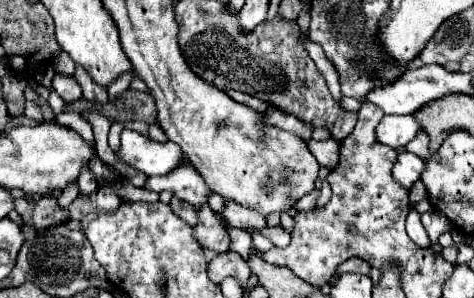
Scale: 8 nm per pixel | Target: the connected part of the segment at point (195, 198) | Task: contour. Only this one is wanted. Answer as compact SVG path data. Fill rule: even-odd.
M190 162L182 164L182 168L174 168L174 172L168 172L166 176L148 178L144 188L156 190L156 192L170 190L174 192L176 198L186 200L194 206L206 206L208 196L212 194L208 184L202 180L202 176L198 176L196 168Z

